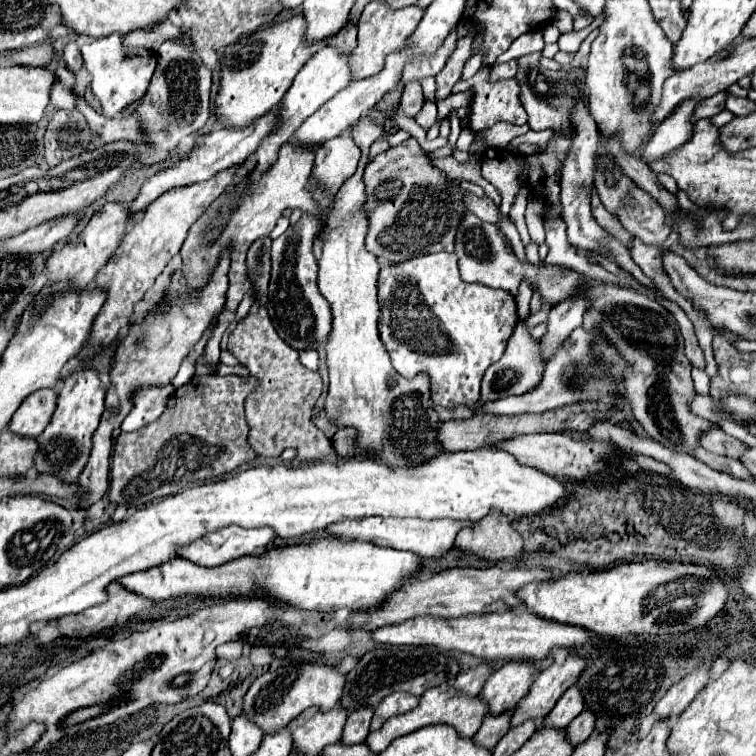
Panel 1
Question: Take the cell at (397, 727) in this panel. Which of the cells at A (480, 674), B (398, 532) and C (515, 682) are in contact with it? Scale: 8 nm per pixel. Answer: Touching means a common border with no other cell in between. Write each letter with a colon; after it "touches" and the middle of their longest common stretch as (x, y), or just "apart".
A: touches (464, 692)
B: apart
C: touches (484, 704)

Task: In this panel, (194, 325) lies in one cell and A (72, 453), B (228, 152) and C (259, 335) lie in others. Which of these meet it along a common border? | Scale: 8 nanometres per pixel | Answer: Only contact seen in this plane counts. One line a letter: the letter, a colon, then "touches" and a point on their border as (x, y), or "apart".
A: touches (92, 437)
B: apart
C: apart

